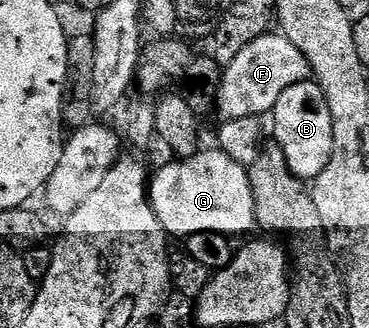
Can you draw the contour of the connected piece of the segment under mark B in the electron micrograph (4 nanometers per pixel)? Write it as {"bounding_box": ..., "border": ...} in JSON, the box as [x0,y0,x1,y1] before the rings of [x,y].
{"bounding_box":[274,79,333,182],"border":[[[314,79],[302,80],[301,83],[286,88],[281,98],[277,98],[274,116],[275,140],[283,147],[282,159],[291,168],[294,176],[304,182],[314,181],[321,170],[329,166],[329,158],[333,154],[333,126],[326,94]]]}

